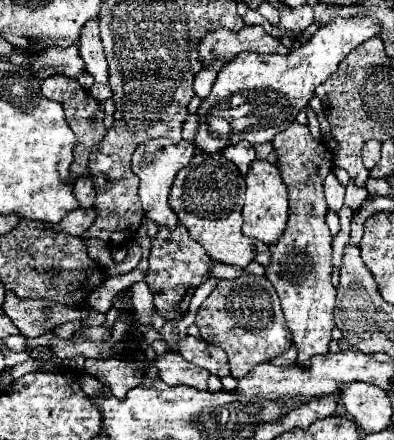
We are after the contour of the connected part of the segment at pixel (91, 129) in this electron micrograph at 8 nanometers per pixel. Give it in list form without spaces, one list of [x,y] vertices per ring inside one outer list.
[[[48,76],[48,80],[42,80],[42,92],[46,98],[58,100],[64,106],[66,118],[70,128],[76,134],[76,146],[74,146],[74,162],[72,162],[72,180],[78,180],[80,176],[88,176],[88,156],[100,148],[102,138],[106,136],[106,128],[104,128],[104,114],[98,108],[96,98],[78,84],[76,78],[68,78],[68,76]]]

